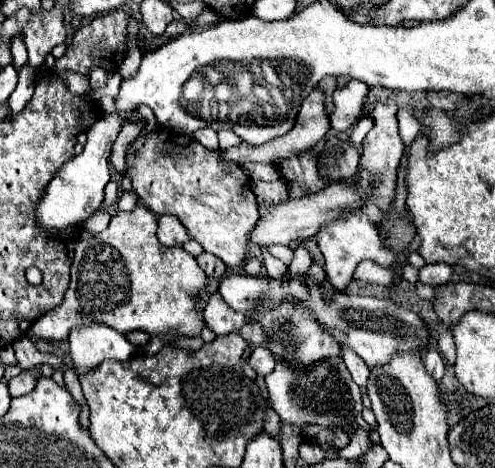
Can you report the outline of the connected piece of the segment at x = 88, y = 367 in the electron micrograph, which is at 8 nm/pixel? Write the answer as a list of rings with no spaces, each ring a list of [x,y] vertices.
[[[90,323],[74,329],[70,333],[70,359],[76,375],[86,375],[94,371],[104,359],[130,359],[134,345],[116,329]]]

